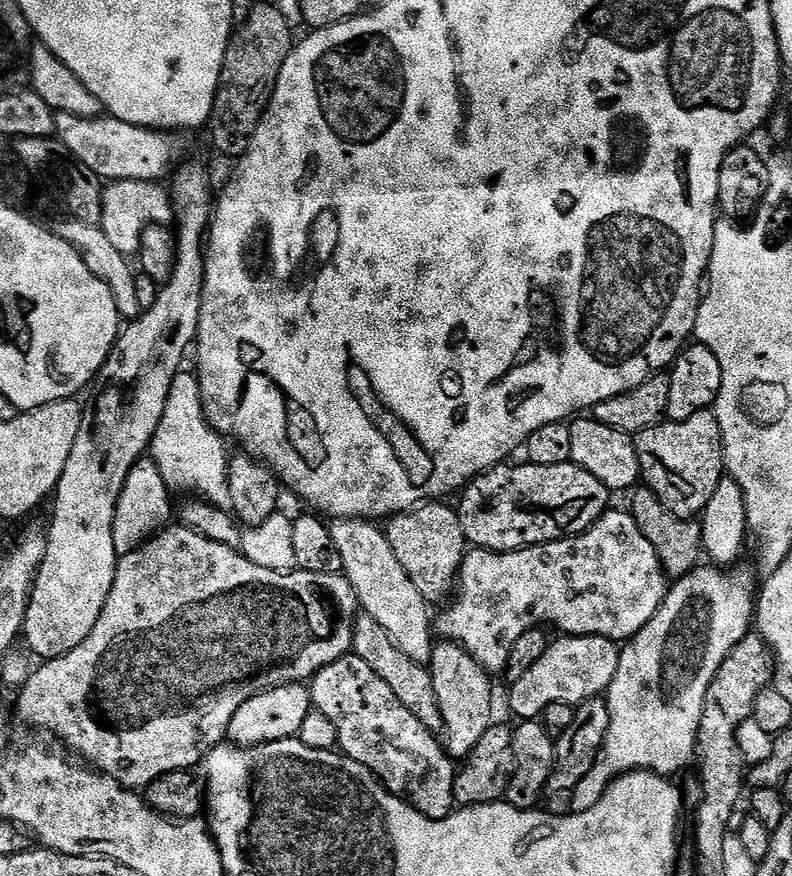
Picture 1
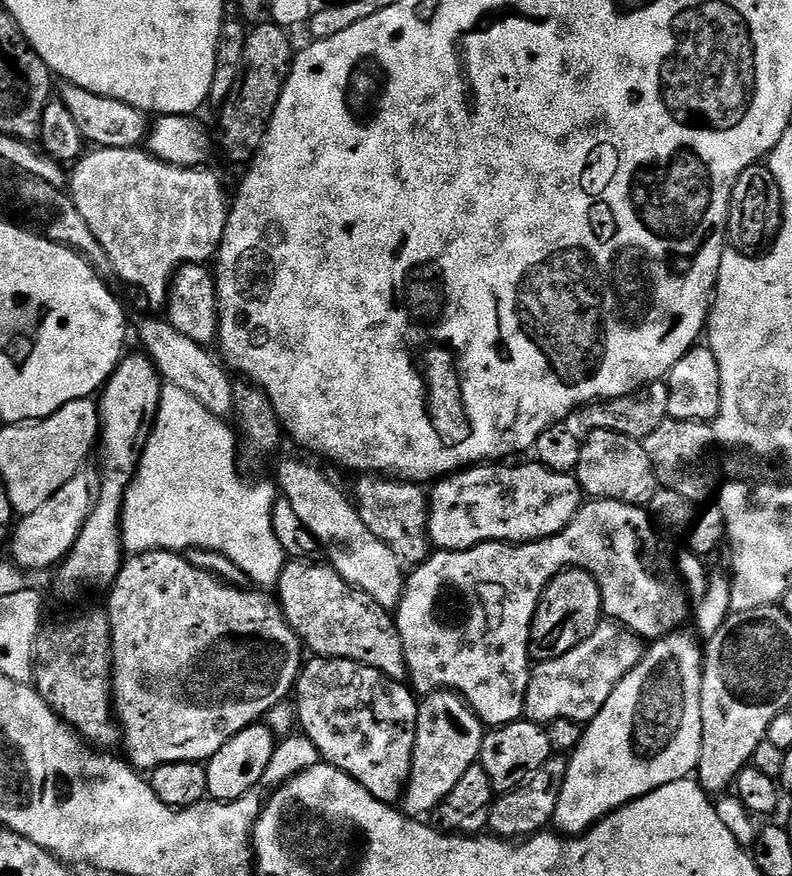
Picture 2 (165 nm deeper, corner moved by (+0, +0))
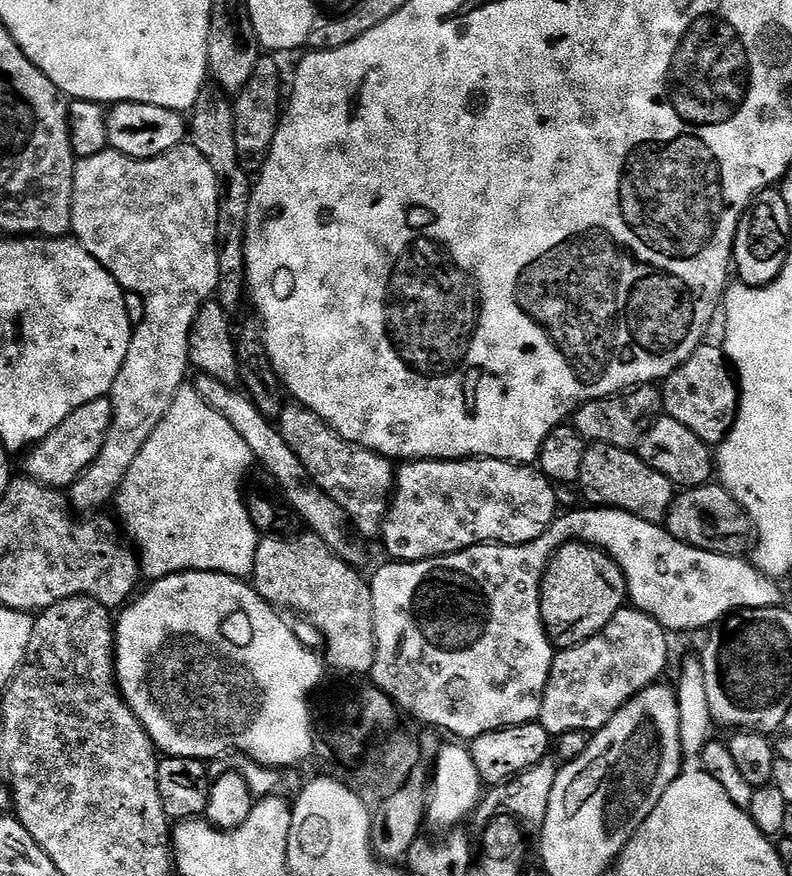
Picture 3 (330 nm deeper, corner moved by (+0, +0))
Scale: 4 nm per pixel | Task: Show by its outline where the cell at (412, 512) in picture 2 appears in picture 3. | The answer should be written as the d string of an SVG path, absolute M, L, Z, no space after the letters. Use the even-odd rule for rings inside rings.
M285 407L278 417L278 427L282 438L286 438L286 446L298 454L309 480L316 483L327 496L334 498L338 506L342 506L351 527L356 527L364 536L379 537L394 495L393 461L377 452L347 444L309 408Z

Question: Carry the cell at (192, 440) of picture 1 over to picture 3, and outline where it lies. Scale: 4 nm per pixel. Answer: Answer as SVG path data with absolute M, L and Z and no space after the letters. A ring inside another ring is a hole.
M195 387L180 388L170 410L166 410L166 418L158 422L146 446L134 458L134 466L130 466L114 497L114 505L120 511L119 523L128 527L127 539L134 545L141 573L149 581L161 580L175 572L221 572L237 578L251 577L254 554L262 539L248 513L244 489L253 464L246 438L218 410L211 408Z

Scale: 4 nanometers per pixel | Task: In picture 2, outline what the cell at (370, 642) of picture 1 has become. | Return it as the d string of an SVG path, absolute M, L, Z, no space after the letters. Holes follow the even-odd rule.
M288 562L285 563L280 575L278 585L280 609L284 611L288 625L299 636L300 643L309 653L315 654L317 657L331 658L337 656L343 660L353 660L378 670L382 675L389 676L391 680L407 681L408 667L402 650L402 638L396 629L393 613L383 609L362 589L347 584L327 563L316 563Z

